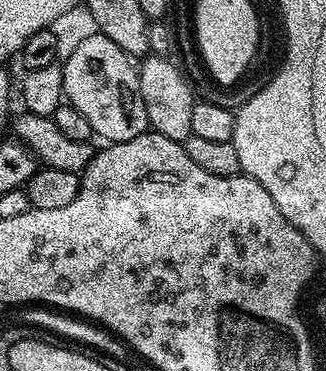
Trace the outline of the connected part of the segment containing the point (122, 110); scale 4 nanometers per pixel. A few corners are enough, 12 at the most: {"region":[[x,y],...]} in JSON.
{"region":[[91,32],[61,63],[65,101],[107,143],[147,133],[138,72]]}

